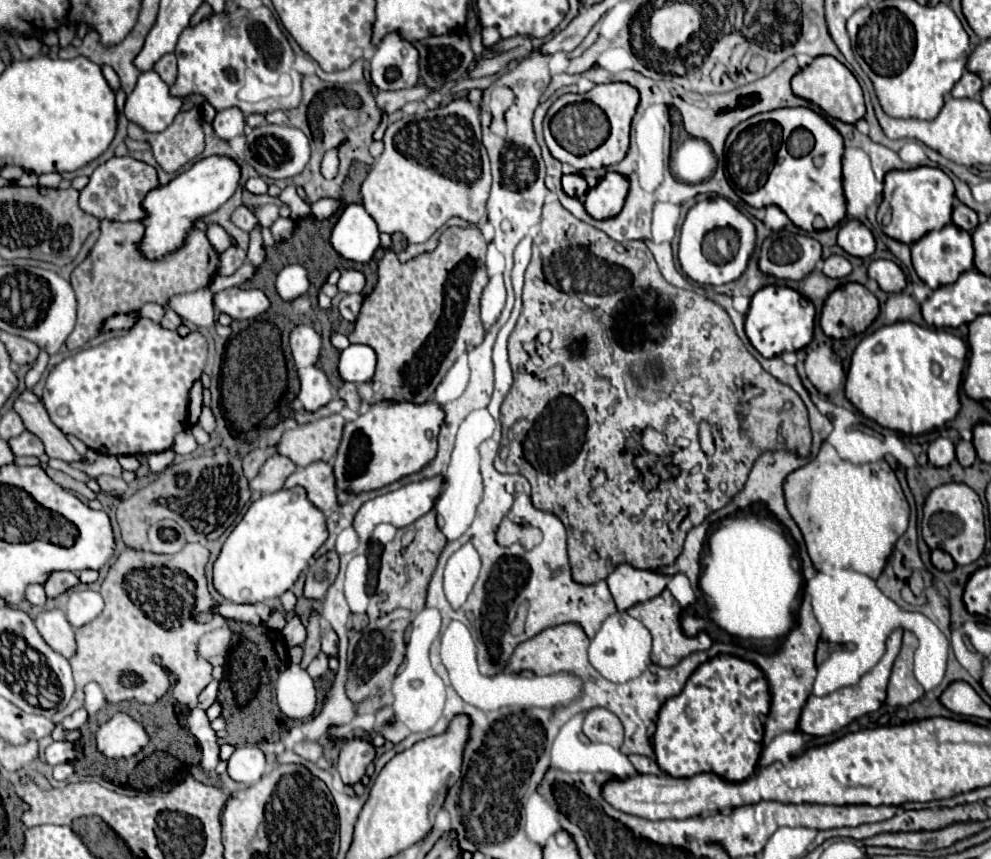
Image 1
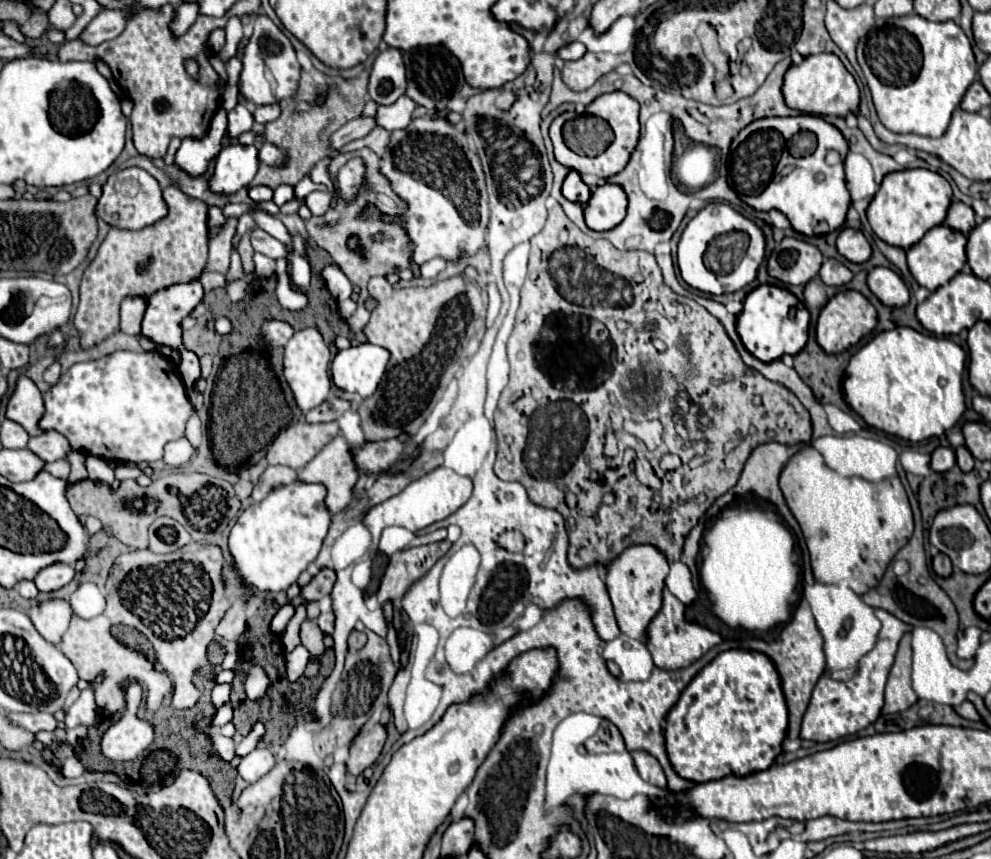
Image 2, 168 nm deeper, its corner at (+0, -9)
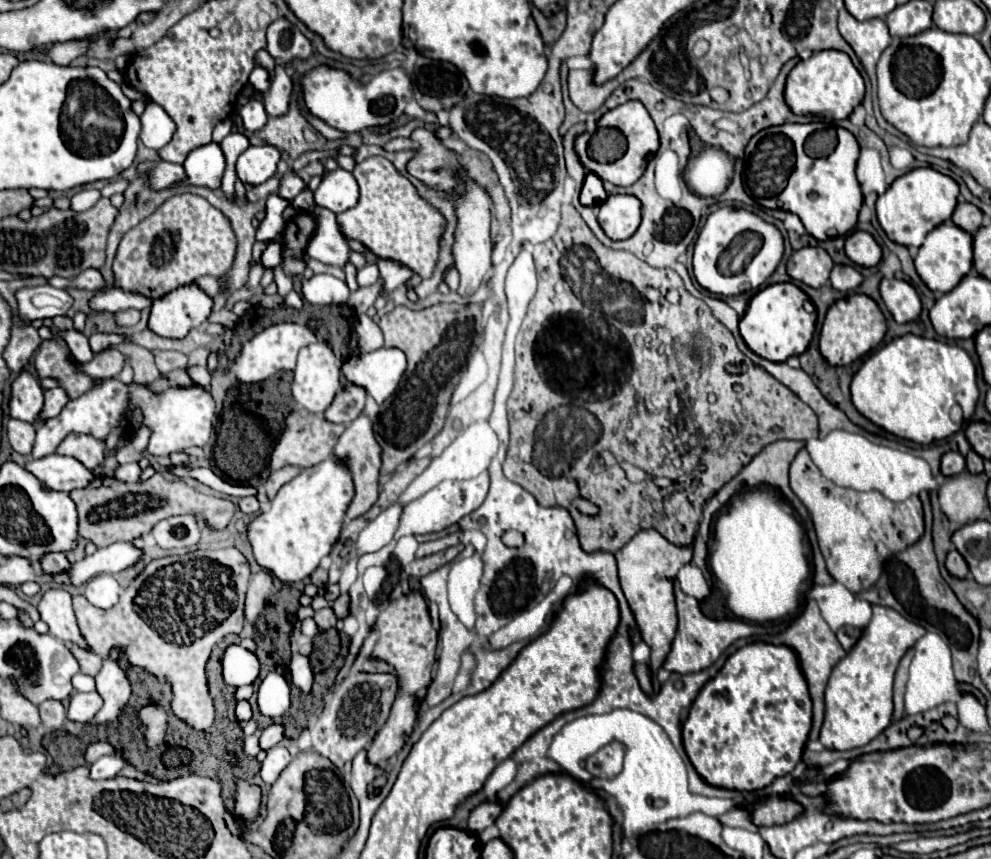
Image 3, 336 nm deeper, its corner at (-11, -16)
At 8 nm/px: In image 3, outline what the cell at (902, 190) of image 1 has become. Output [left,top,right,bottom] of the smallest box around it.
[876,168,960,248]

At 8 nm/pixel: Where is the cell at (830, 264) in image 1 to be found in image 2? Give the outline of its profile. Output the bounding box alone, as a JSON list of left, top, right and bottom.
[819,259,853,287]

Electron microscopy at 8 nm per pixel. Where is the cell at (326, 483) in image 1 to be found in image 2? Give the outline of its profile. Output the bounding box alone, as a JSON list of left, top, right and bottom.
[299,435,359,515]

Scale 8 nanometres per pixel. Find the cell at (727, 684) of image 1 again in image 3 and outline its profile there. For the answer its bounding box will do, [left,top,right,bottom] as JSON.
[682,642,812,790]

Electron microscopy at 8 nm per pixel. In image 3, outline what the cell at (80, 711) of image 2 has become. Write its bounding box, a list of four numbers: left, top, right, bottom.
[68,692,102,720]

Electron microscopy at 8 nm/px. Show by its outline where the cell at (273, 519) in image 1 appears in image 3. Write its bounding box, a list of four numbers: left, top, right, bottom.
[248,456,354,584]

